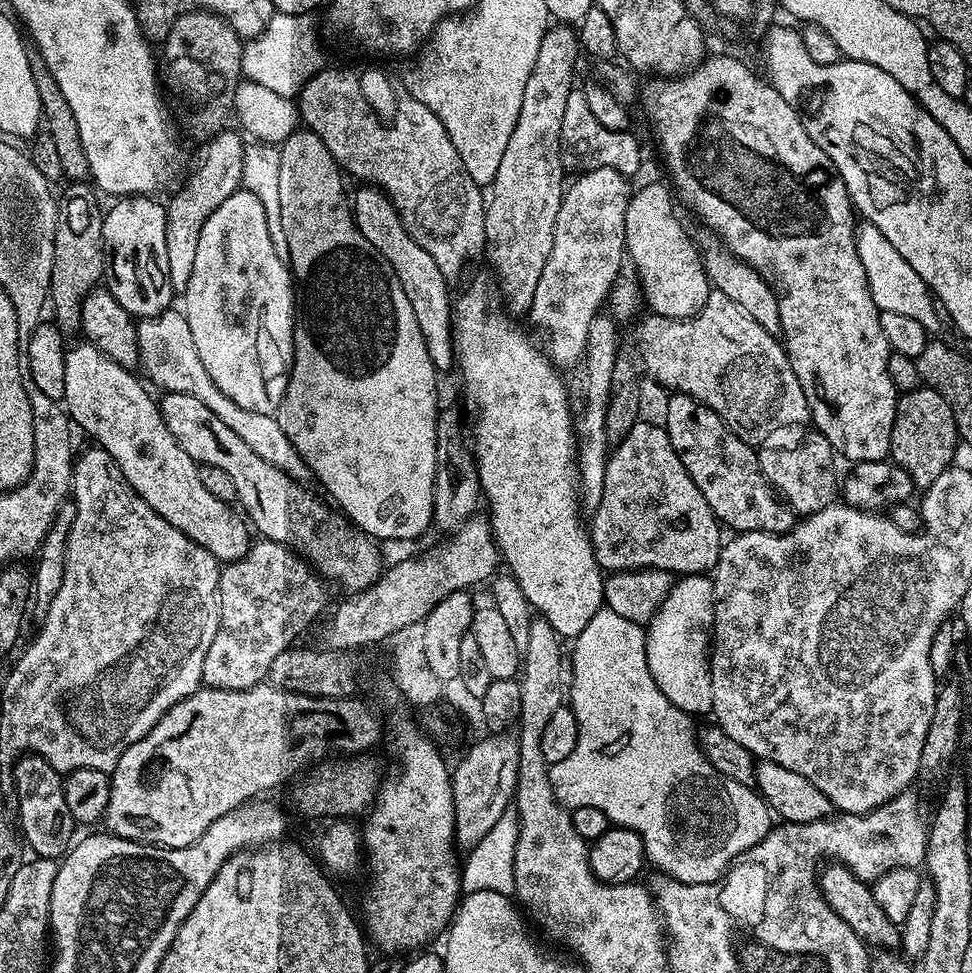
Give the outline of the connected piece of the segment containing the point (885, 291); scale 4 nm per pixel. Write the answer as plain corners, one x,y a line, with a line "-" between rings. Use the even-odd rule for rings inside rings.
867,222
861,223
856,230
856,249
858,258
862,262
862,268
866,270
866,280
870,286
870,294
874,298
877,308
881,312
890,314
903,314
909,318
915,318
922,322
922,326
930,334
936,334
940,328
941,313
934,306
933,294
918,278
918,273
914,271
914,266
890,246
890,241
884,237
882,230
878,226

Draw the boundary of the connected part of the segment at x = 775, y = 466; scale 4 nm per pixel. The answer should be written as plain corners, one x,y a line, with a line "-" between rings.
788,424
785,428
774,430
759,445
758,455
760,469
769,485
801,517
811,516
837,499
837,457
832,444
815,427

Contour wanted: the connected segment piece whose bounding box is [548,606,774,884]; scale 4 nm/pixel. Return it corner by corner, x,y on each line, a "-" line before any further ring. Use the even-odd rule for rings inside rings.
605,606
601,608
600,614
592,619
592,624
586,626
586,630
582,630
582,634
575,636
573,644
576,645
572,648
572,656
570,652
570,707
578,724
578,742
574,742
574,750
568,757
562,758
562,762
549,767
548,781
552,783
556,799
565,808
571,810
578,806
595,806
597,810
602,810
602,814
606,814
608,821
615,827
629,828
637,832
644,843
647,863
651,867
653,864
654,867
660,868
656,870
659,870
663,875
687,884
714,882
728,871
729,864
737,856
741,856
743,852
750,850
750,846
762,842
762,838
774,827
774,816
768,803
764,801
764,797
756,791
755,787
742,782
734,782
723,776
718,770
714,770
714,766
710,766
710,762
704,756
704,751
699,748
699,745
692,745
688,752
686,742
688,731
691,730
692,723
694,723
693,717
689,713
678,710
678,706
674,706
674,702
670,702
670,698
666,698
666,694
662,694
662,690
658,690
658,682
654,682
654,674
650,674
650,666
646,662
645,635
646,632
643,627
633,624
630,618
615,616
613,611
-
664,847
680,848
674,849
672,856
668,856

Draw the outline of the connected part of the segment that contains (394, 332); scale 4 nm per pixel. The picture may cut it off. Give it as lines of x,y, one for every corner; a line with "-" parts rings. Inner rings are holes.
297,130
292,132
290,138
286,138
283,144
279,145
278,151
280,154
280,161
278,162
278,202
282,206
282,226
286,229
286,246
290,246
290,271
294,277
294,315
296,317
296,325
294,326
292,370
288,377
286,394
282,398
279,410
274,413
276,421
282,426
286,438
290,438
294,450
298,450
298,454
306,462
309,473
311,473
313,477
317,476
317,478
324,483
325,490
332,495
333,501
331,500
331,503
335,505
335,507
339,509
355,527
380,542
385,542
384,540
416,540
427,530
427,528
431,529
433,527
432,491
434,490
434,474
436,473
436,418
438,415
438,407
436,408
436,376
438,376
438,369
428,361
429,351
426,350
426,342
422,338
422,330
418,330
418,318
414,318
414,306
410,306
410,298
406,298
406,290
402,290
402,286
398,282
394,270
386,262
386,258
382,258
380,251
374,246
370,246
370,242
366,242
366,238
362,238
356,221
352,218
350,196
349,193
344,193
345,177
342,175
340,165
337,164
335,158
330,154
330,150
326,150
326,142
322,142
322,138
318,138
318,134
314,134
307,130
-
404,344
416,344
416,356
420,360
416,360
415,354
408,352
408,348

